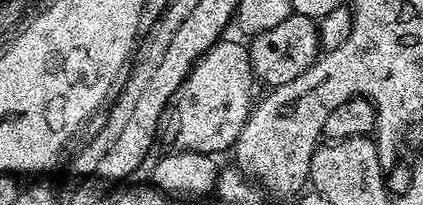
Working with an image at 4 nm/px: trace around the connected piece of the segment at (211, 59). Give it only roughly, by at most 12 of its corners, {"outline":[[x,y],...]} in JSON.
{"outline":[[222,38],[161,113],[175,151],[228,152],[255,99],[248,46]]}

